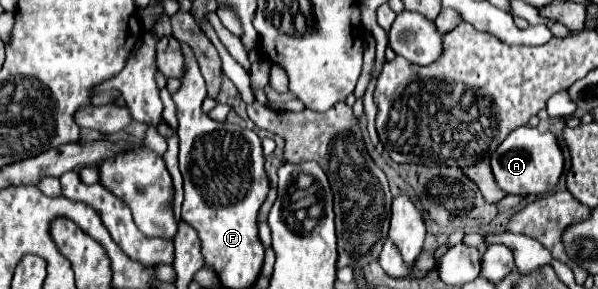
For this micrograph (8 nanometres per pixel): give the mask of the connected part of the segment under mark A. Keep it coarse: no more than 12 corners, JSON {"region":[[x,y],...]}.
{"region":[[523,126],[491,156],[507,194],[555,188],[565,160],[553,132]]}

